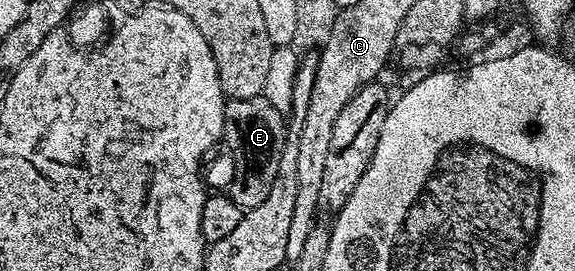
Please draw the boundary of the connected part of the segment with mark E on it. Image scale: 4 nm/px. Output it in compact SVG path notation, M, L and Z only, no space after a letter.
M263 96L253 99L237 99L233 102L236 114L228 116L228 126L235 127L235 133L229 140L229 153L235 157L235 178L231 186L225 189L228 197L237 203L239 208L246 211L253 207L261 207L265 203L269 191L273 191L273 183L279 174L281 167L281 155L285 151L289 140L285 114L277 111L273 103Z

